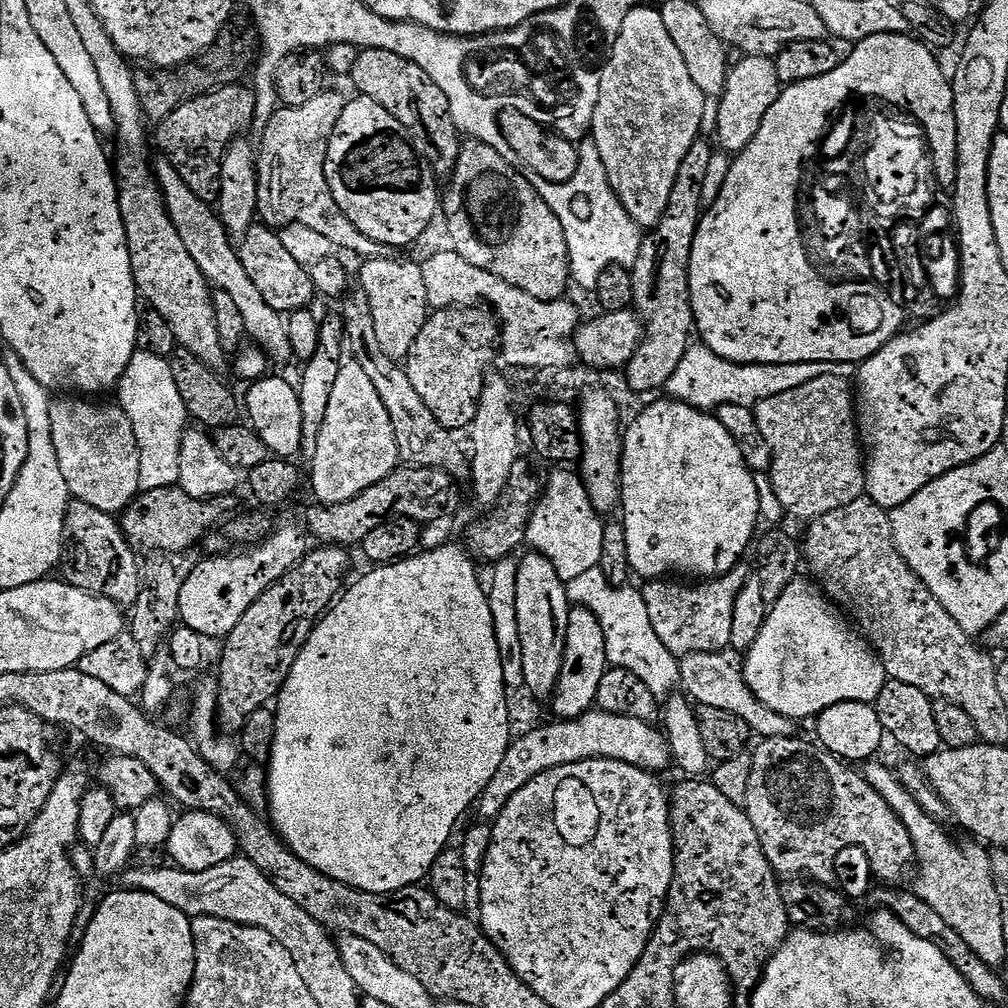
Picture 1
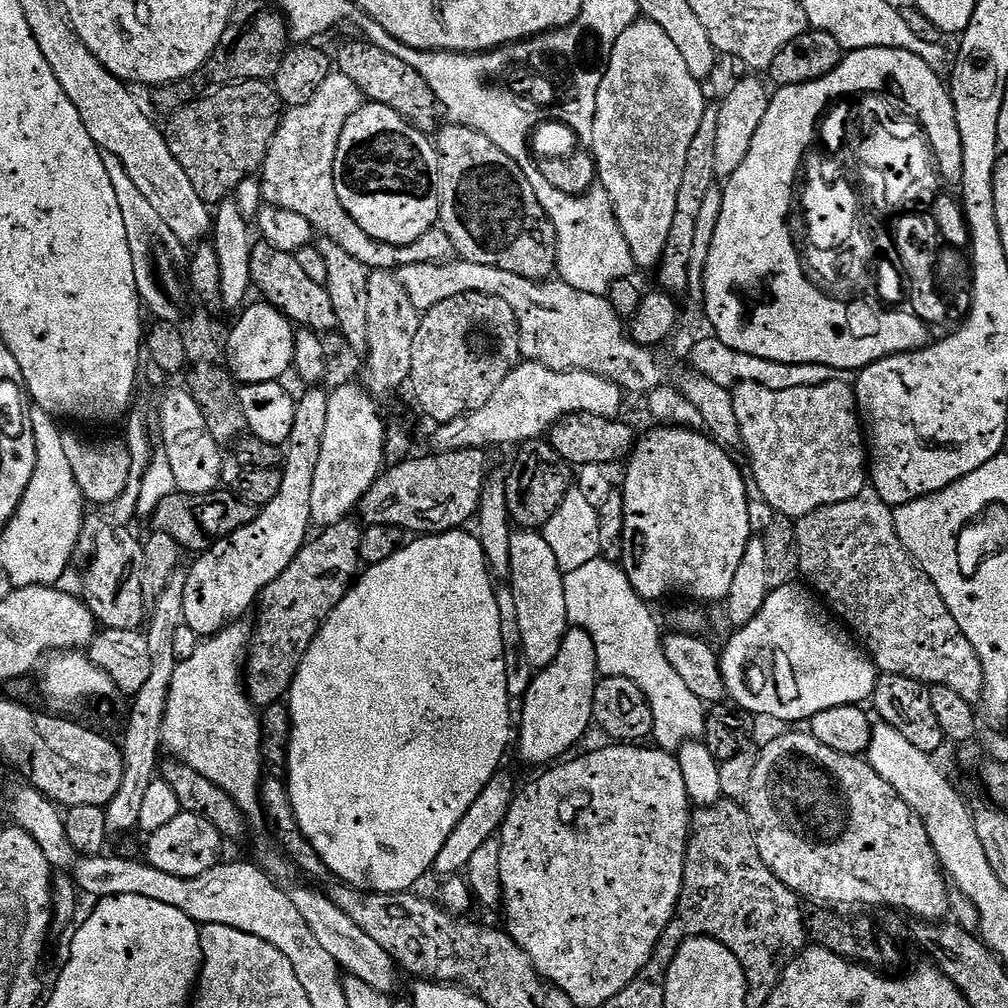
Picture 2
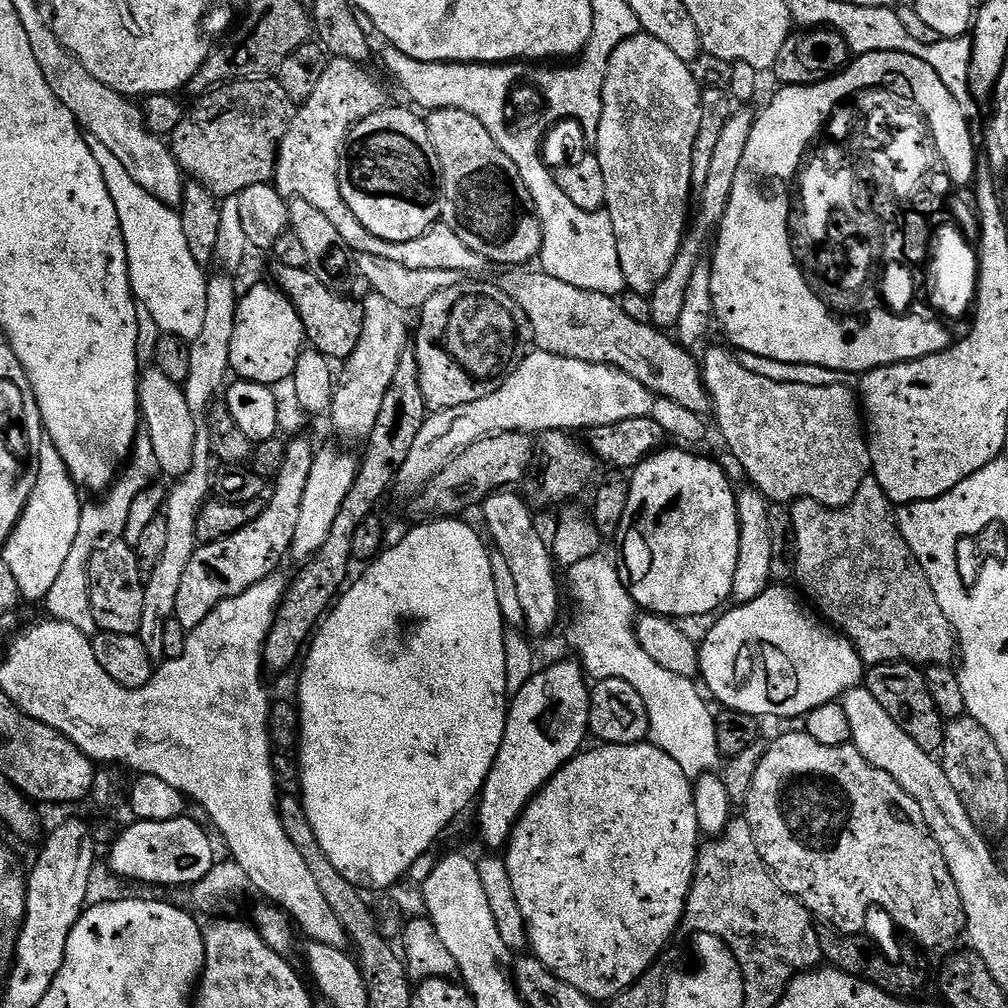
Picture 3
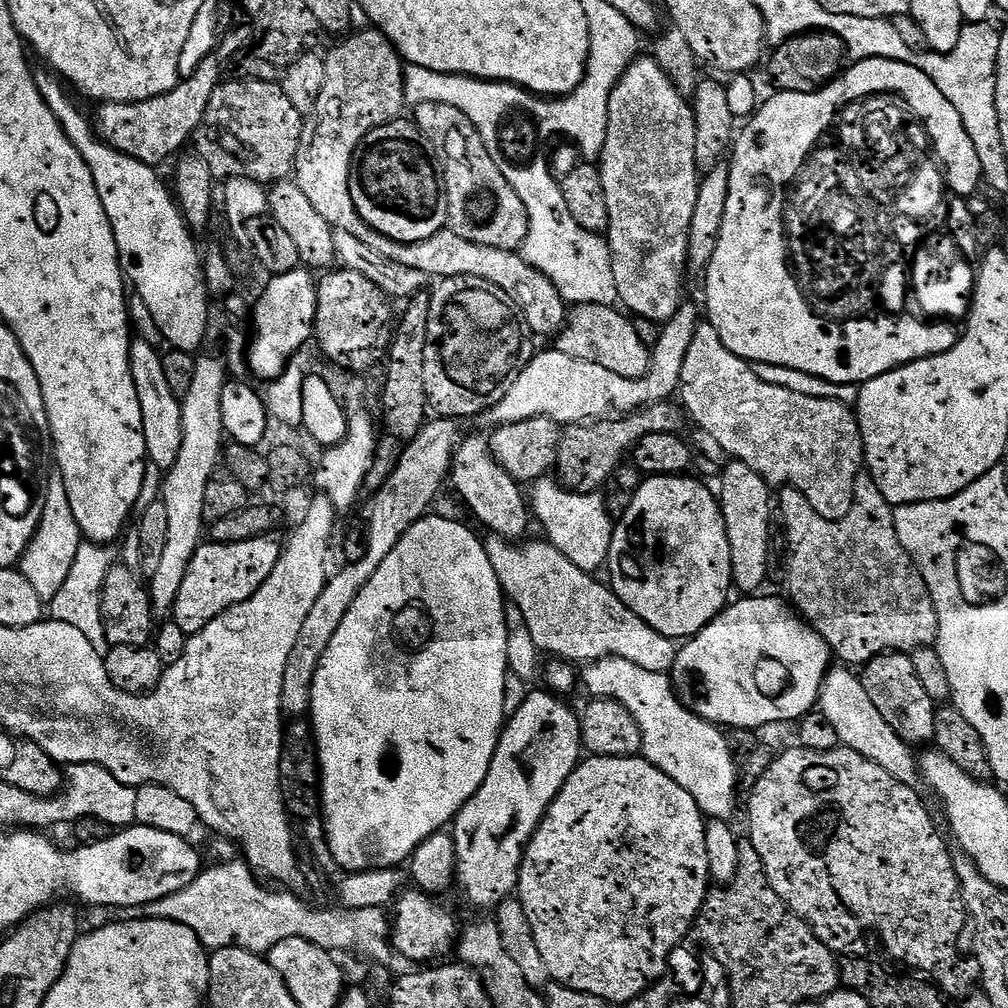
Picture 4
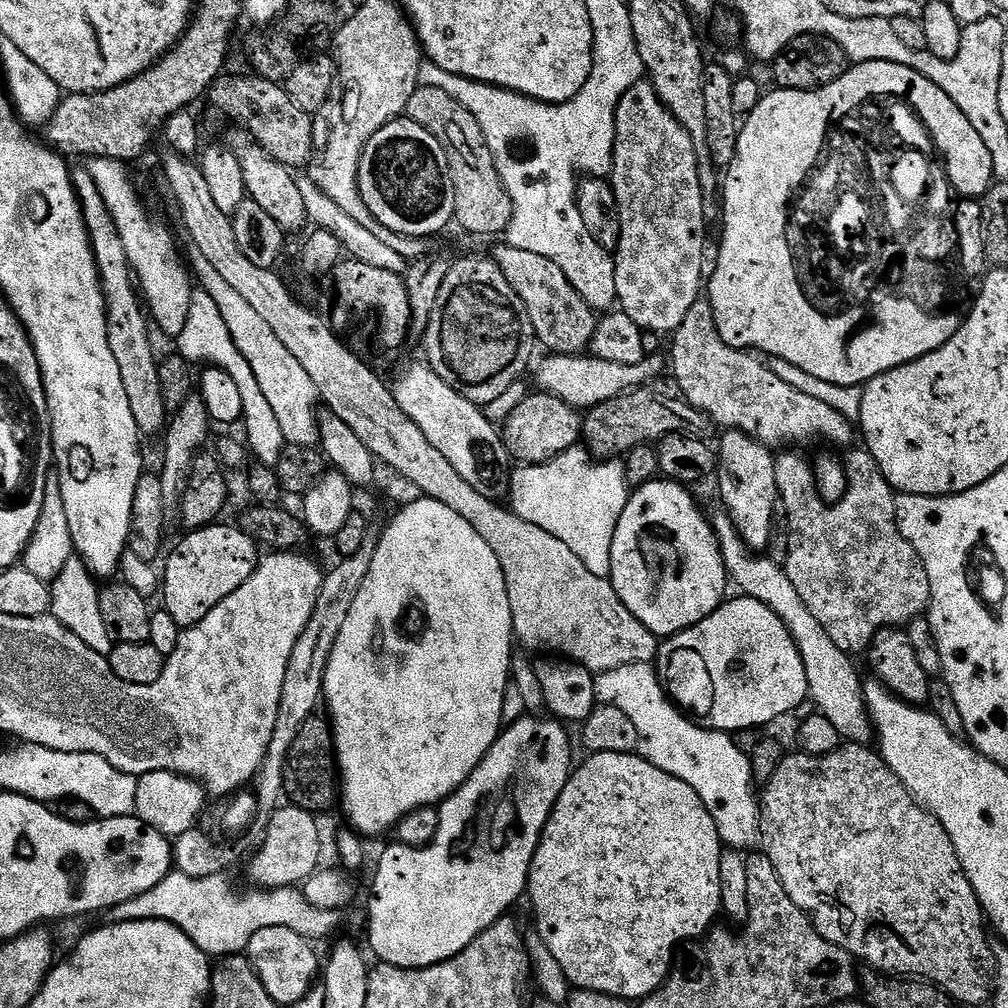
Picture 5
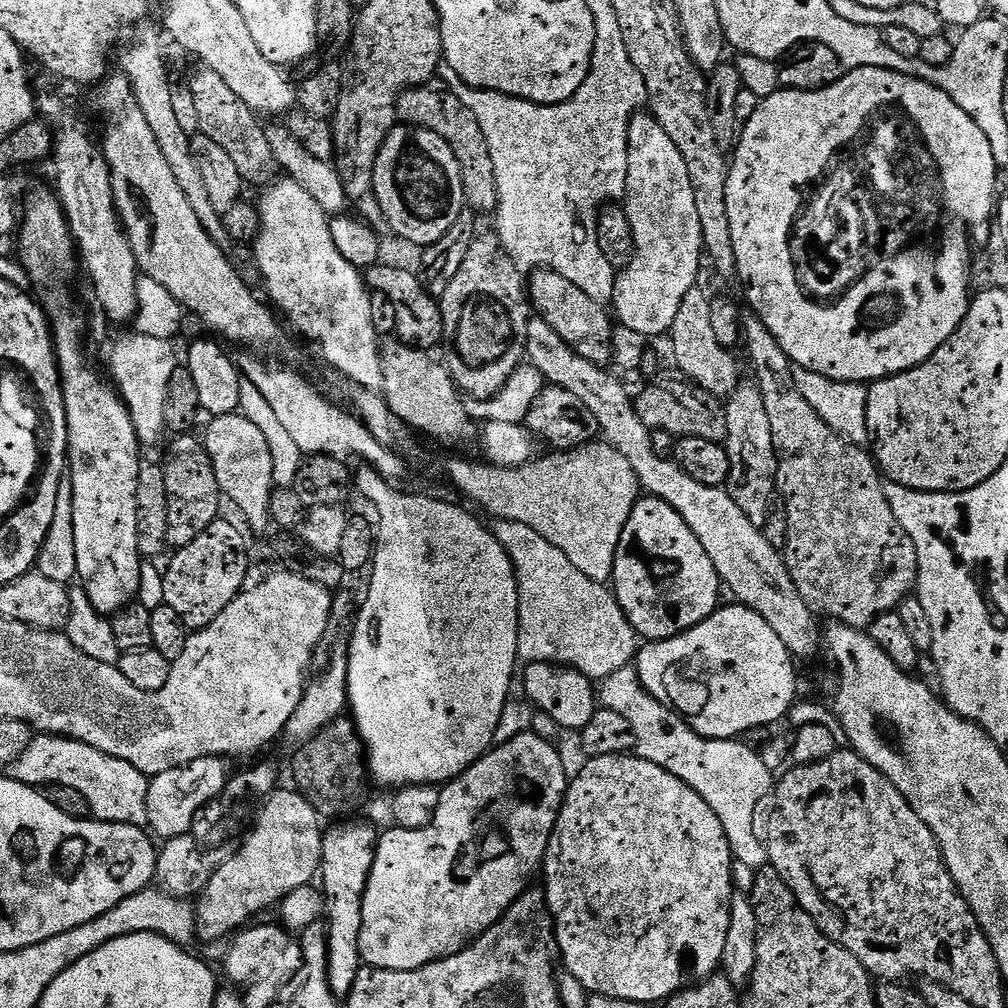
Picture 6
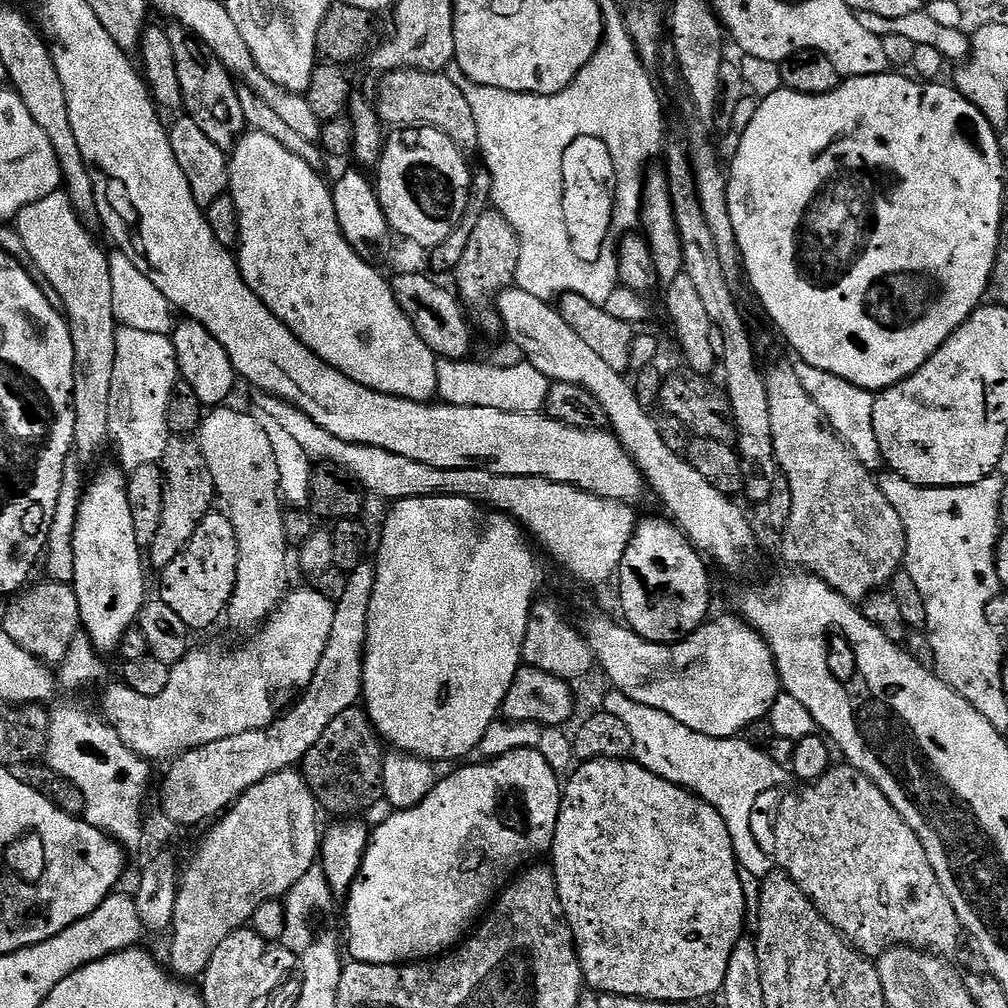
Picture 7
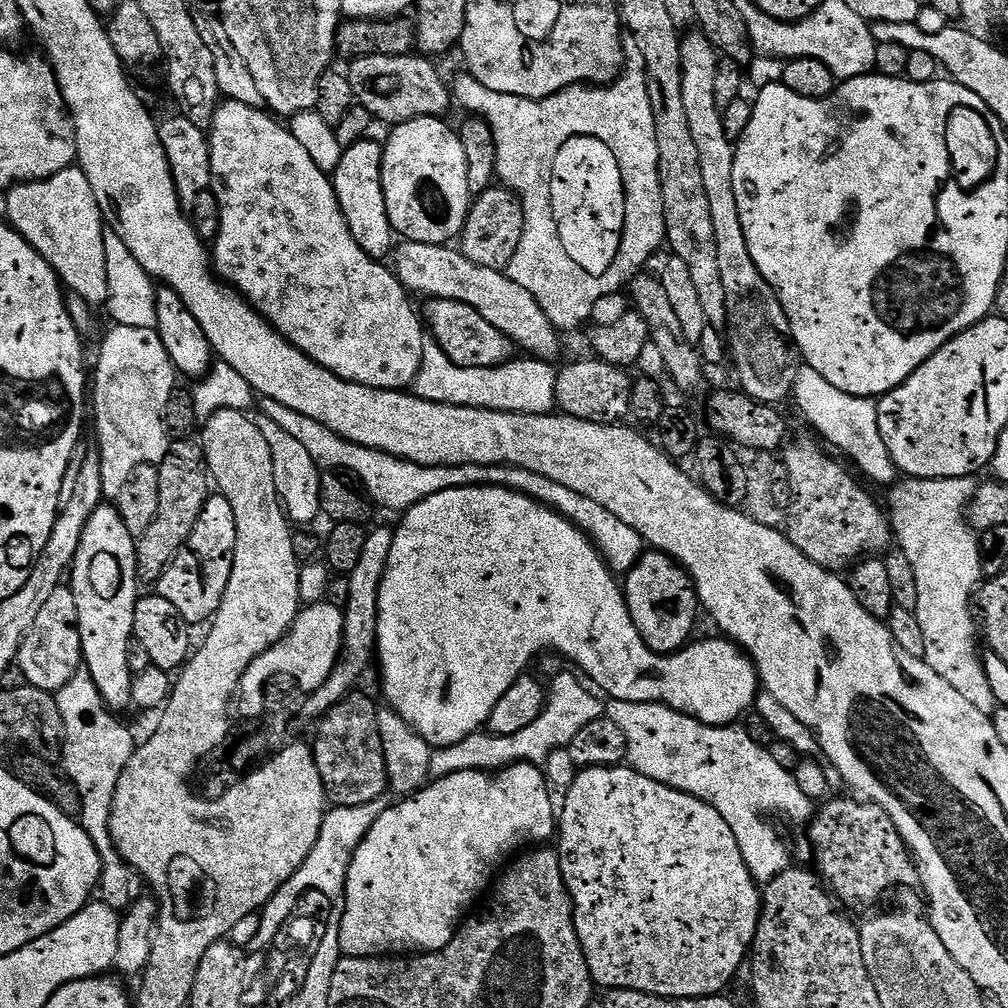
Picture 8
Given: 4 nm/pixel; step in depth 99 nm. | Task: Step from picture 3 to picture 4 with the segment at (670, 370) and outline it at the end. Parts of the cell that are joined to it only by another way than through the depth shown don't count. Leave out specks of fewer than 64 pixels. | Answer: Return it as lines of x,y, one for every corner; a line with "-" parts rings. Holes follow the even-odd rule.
578,304
573,312
571,309
567,317
566,327
562,332
564,341
558,344
559,351
593,360
623,376
641,375
649,367
650,348
639,340
638,331
635,330
635,319
619,307
610,304

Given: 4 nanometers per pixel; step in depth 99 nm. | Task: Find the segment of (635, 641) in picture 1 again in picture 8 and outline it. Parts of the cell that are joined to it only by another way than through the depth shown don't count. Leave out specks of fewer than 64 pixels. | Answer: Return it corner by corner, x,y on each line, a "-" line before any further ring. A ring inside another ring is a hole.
612,700
609,705
607,719
618,722
626,734
627,763
646,778
690,793
719,810
734,831
743,861
759,885
768,884
791,867
787,844
765,817
778,812
805,825
815,815
816,806
806,798
795,773
779,765
769,749
756,744
745,727
703,724
665,704

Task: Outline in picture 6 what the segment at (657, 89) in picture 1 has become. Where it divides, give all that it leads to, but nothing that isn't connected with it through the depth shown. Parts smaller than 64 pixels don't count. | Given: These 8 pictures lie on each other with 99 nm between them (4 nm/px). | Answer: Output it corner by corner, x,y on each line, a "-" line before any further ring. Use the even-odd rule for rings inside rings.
648,110
637,111
630,122
630,130
628,131
628,161
626,162
626,190
622,197
622,207
626,218
630,218
630,230
634,230
636,255
632,257
632,260
626,267
619,269
616,273
611,303
615,319
618,321
619,327
634,330
646,338
660,336
663,332
664,335
671,333
674,326
674,318
678,318
678,310
682,307
682,298
686,298
686,294
690,294
690,290
697,287
699,280
696,279
700,276
700,259
703,261
706,253
704,250
704,239
702,238
702,222
698,222
698,209
696,209
694,203
694,189
690,186
690,174
686,171
686,161
682,158
682,150
678,150
678,146
674,146
674,141
670,138
670,134
666,134
666,130
662,130
662,126
652,117
651,111

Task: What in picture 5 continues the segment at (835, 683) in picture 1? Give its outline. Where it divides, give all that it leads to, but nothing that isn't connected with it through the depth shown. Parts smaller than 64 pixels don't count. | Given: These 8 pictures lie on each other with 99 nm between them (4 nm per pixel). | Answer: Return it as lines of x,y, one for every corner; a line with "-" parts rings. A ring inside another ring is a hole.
741,595
739,599
725,599
702,622
667,637
659,645
654,661
664,691
681,712
702,722
703,727
711,731
729,734
772,724
809,699
806,666
782,618
778,618
770,606
762,606
762,602
754,598

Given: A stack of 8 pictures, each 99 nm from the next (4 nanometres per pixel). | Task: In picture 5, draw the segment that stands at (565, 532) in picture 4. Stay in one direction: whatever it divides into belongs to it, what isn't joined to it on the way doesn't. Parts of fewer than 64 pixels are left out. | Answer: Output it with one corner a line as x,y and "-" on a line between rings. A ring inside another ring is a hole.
608,458
601,464
604,464
601,468
521,467
510,480
510,507
518,514
518,518
534,522
534,526
546,530
546,534
554,534
554,538
559,538
570,550
574,550
574,554
582,558
582,566
586,566
590,574
608,578
612,575
610,546
614,546
614,530
622,518
622,510
626,510
628,505
630,485
625,465
619,459

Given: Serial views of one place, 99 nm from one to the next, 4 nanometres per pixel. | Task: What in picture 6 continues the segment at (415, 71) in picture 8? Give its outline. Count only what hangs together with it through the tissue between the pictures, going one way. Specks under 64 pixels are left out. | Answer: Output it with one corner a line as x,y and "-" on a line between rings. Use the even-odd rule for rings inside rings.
433,78
427,84
407,88
396,103
396,118
401,125
428,128
438,134
454,150
458,166
462,170
464,202
477,214
495,213
498,198
498,178
494,178
494,158
490,158
490,146
486,146
486,134
470,109
439,79

